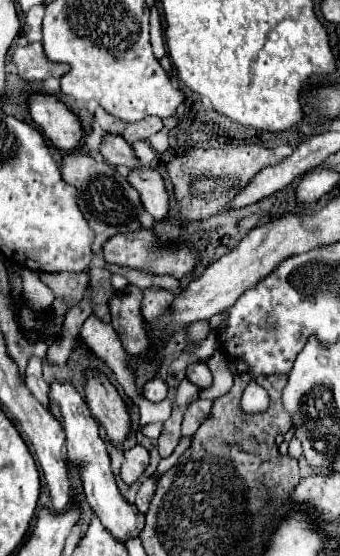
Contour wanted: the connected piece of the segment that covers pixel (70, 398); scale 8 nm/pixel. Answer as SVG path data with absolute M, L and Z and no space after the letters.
M51 384L51 412L57 416L57 420L61 422L65 436L67 436L67 452L69 452L69 460L73 464L79 466L79 474L81 474L81 482L83 482L83 490L87 496L87 502L91 504L93 512L99 516L101 524L119 540L127 540L131 536L137 536L141 532L141 528L145 526L145 516L137 512L135 506L131 506L119 492L117 482L115 482L115 474L111 470L111 458L109 458L109 450L105 440L99 436L99 424L93 420L89 406L83 398L83 394L79 394L71 384Z

